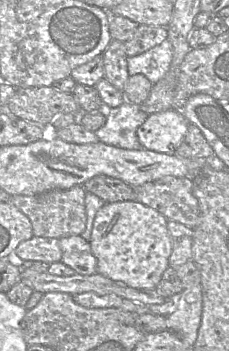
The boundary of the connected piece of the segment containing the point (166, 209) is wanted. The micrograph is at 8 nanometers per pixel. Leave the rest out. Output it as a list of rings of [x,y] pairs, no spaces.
[[[166,176],[133,188],[137,202],[155,209],[167,220],[194,229],[200,209],[192,187],[193,182],[189,177]]]

